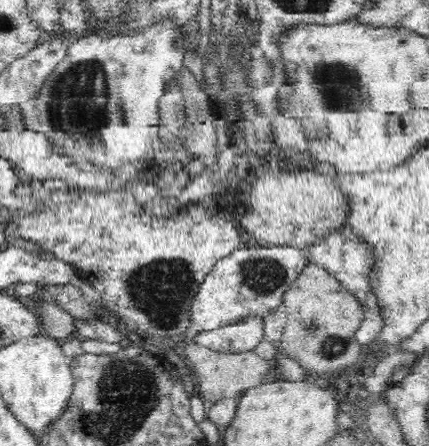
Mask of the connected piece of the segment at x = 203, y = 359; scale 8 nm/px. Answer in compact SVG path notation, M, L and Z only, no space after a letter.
M195 341L181 343L179 350L197 382L201 399L207 405L217 403L219 399L225 399L225 397L241 397L246 389L261 385L268 371L275 369L273 363L259 357L254 350L225 353L213 351L212 348L199 345Z

